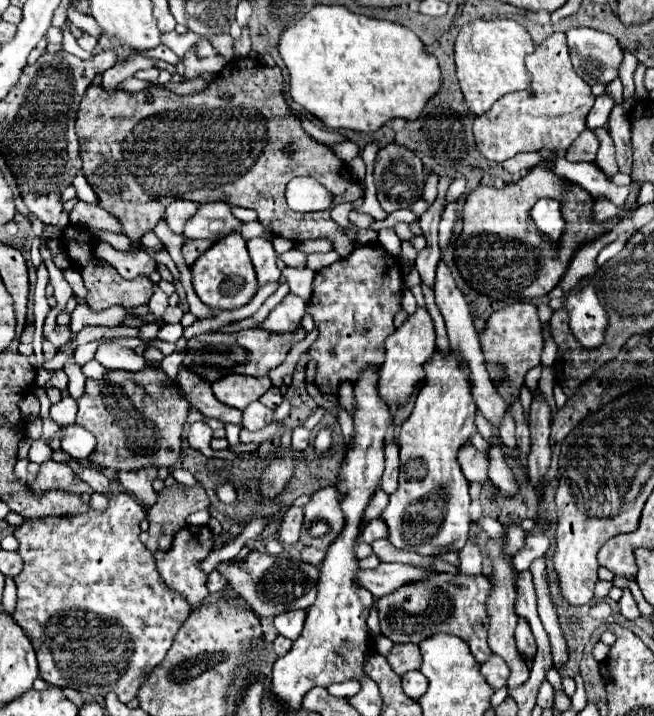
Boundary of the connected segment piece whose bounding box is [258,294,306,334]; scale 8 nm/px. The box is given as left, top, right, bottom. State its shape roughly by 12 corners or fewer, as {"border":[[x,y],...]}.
{"border":[[288,294],[258,324],[268,332],[294,332],[306,304]]}

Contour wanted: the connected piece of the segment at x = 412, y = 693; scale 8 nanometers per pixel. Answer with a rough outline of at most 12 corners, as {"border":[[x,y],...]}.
{"border":[[422,672],[402,676],[402,688],[412,700],[428,690]]}

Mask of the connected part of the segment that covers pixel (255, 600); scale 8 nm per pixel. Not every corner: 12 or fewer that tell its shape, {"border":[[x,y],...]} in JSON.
{"border":[[250,548],[216,570],[258,618],[304,610],[318,568]]}

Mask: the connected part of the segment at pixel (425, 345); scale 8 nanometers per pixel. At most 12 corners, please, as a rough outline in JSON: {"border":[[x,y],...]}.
{"border":[[416,308],[386,340],[378,392],[406,404],[436,350],[434,324]]}

